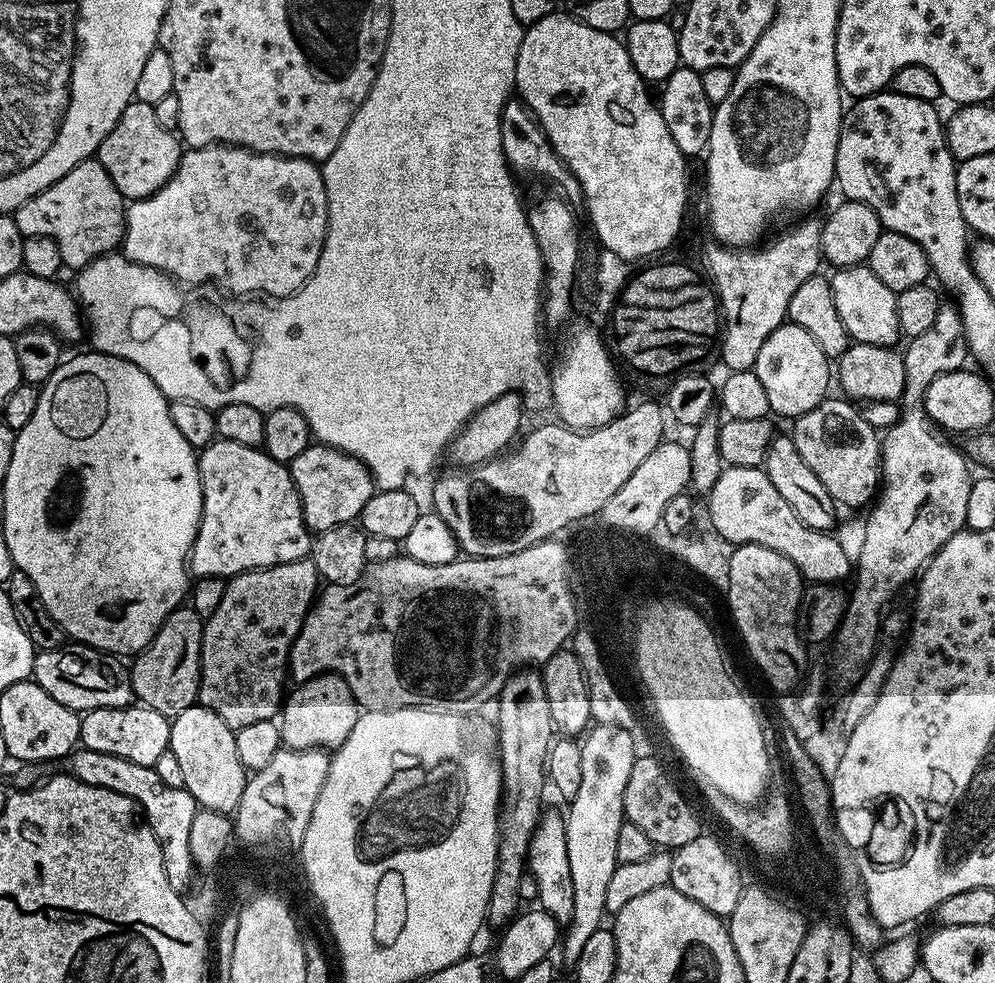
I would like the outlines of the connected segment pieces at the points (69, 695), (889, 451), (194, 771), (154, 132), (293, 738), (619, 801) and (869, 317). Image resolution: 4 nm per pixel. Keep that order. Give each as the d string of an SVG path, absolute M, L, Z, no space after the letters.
M65 642L59 648L37 651L31 679L42 686L50 698L81 714L103 708L127 708L134 700L132 674L125 661L113 653L101 652L79 642Z
M950 302L941 303L941 306L938 310L938 315L934 320L934 325L930 326L929 329L925 331L923 334L918 334L914 337L911 337L908 342L908 346L903 349L903 366L905 367L905 381L903 383L903 394L900 396L898 401L900 406L900 418L898 422L894 424L894 426L885 429L883 436L881 437L880 443L880 454L881 454L881 488L879 489L877 498L873 503L873 506L869 509L870 514L868 516L868 520L864 526L864 534L862 536L862 542L860 544L860 548L858 550L858 554L856 553L856 557L854 560L854 588L851 592L849 591L845 609L843 620L840 623L839 630L836 631L836 635L833 639L832 646L834 646L834 650L832 652L832 678L836 685L847 689L852 685L856 684L857 681L860 680L862 674L869 666L869 662L872 661L878 644L878 636L880 634L880 628L882 632L882 625L884 622L884 608L886 604L897 594L898 590L904 587L911 579L912 581L920 574L924 565L928 563L929 560L932 559L934 553L939 550L942 545L945 544L950 538L954 536L954 534L963 531L966 525L966 511L967 511L967 500L969 499L970 488L972 486L972 482L974 479L973 473L970 474L969 461L967 457L960 451L960 453L948 443L944 442L938 435L939 433L935 432L935 424L931 419L925 414L925 394L926 389L930 386L930 382L934 380L934 378L940 377L944 373L952 373L959 371L965 364L963 364L964 360L967 361L967 348L965 346L965 336L964 331L962 330L961 324L961 316L960 312L957 311L955 305Z
M193 706L171 717L171 759L176 759L180 771L179 783L196 799L201 809L210 812L235 813L238 802L242 802L242 790L248 784L249 773L239 760L236 733L214 710Z
M133 99L122 110L118 122L100 143L98 159L101 166L110 174L114 186L123 194L125 201L141 200L166 186L178 170L182 155L182 144L173 129L158 123L158 114L153 105Z
M325 674L310 678L304 684L297 684L287 693L278 713L280 743L286 748L323 748L335 750L350 738L354 722L358 722L362 709L356 703L350 686L341 676Z
M596 724L589 727L583 737L582 783L578 794L567 805L564 816L566 854L570 854L570 874L574 881L574 914L562 932L564 960L575 966L582 949L606 918L606 890L617 866L618 830L625 824L624 795L630 770L634 766L638 749L633 733L626 728Z
M867 263L835 269L831 273L830 283L838 318L842 318L842 326L846 326L849 337L855 343L890 348L897 343L896 339L901 339L896 313L896 293L868 269Z

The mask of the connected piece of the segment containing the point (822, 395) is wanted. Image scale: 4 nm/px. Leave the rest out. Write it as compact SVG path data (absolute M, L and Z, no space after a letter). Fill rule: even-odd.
M785 322L762 342L762 350L758 350L755 374L758 382L762 382L766 390L766 398L770 402L775 415L795 418L814 410L829 395L828 364L830 357L822 354L818 342L802 330L802 326Z

